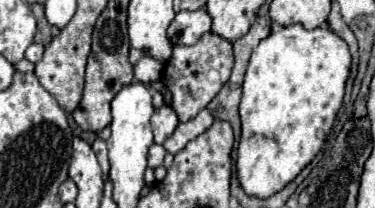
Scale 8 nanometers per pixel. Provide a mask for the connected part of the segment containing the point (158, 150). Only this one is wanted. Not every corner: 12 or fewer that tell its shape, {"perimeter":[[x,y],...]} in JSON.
{"perimeter":[[152,145],[148,151],[148,167],[160,167],[166,155],[162,145]]}

